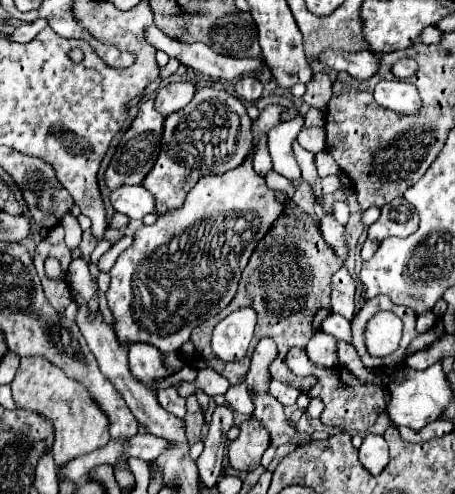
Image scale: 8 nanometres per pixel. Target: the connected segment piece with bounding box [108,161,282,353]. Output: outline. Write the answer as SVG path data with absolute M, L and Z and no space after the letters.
M244 161L240 169L202 177L180 209L158 217L154 225L142 225L134 233L132 247L128 247L112 267L108 307L114 315L118 341L122 345L148 343L162 353L178 351L190 339L194 327L202 325L234 299L240 275L256 247L256 241L268 233L272 221L276 221L280 213L282 205L276 201L274 191L266 187L264 177L254 173L250 161Z

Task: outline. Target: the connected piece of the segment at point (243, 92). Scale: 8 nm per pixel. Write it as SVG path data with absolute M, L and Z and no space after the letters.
M242 77L242 79L238 79L238 83L234 87L242 101L256 103L262 97L262 83L256 77Z

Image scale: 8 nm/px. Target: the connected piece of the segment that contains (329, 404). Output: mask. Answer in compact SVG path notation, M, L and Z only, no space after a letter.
M314 365L314 373L312 373L318 381L316 385L308 391L310 397L320 397L324 401L324 411L320 415L320 421L328 427L336 427L344 433L366 433L374 421L378 419L378 415L384 411L386 399L384 399L384 391L380 385L376 383L368 383L368 381L360 381L358 377L354 377L348 369L344 367L316 367Z

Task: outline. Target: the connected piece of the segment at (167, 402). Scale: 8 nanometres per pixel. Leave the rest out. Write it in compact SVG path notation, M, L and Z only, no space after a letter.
M176 387L160 389L160 391L158 391L158 401L160 401L160 405L162 405L166 411L174 413L176 417L184 417L184 415L186 415L186 399L182 399L182 397L178 395Z

